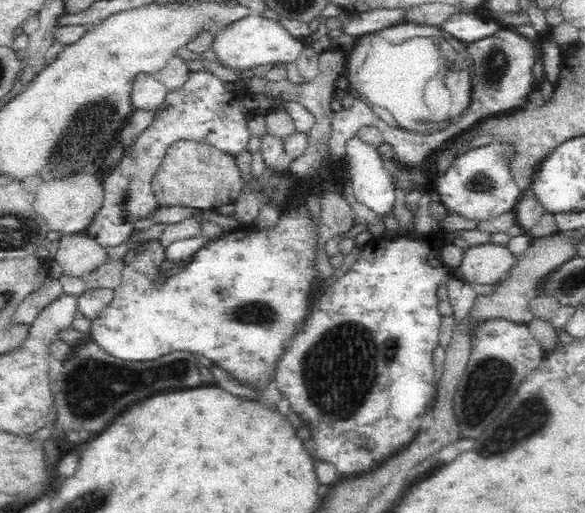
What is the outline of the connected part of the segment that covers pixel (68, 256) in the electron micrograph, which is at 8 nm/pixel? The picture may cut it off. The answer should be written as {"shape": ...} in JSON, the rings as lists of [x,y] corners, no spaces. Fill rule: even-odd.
{"shape":[[[64,233],[58,240],[53,259],[68,276],[81,277],[107,259],[106,249],[87,233]]]}

